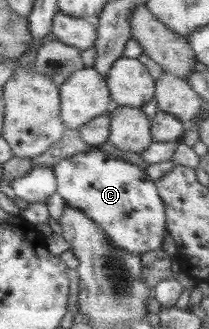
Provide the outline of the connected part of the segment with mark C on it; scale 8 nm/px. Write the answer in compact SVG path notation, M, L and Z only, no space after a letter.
M95 148L60 161L53 167L58 179L56 191L65 206L85 212L121 250L143 254L163 247L168 217L156 182L137 165L107 155Z

